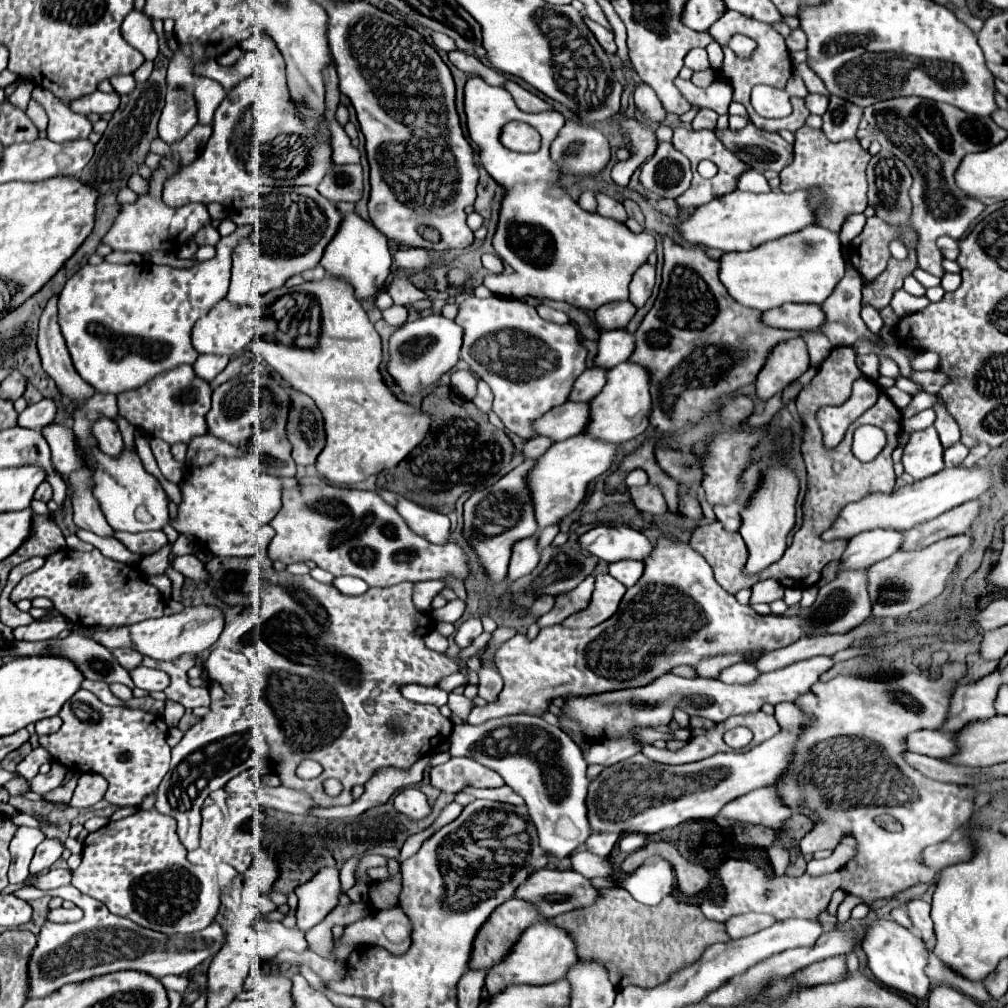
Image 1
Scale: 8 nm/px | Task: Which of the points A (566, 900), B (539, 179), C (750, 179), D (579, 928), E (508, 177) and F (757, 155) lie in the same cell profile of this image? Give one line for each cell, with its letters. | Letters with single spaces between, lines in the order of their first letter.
A
B E
C
D
F

